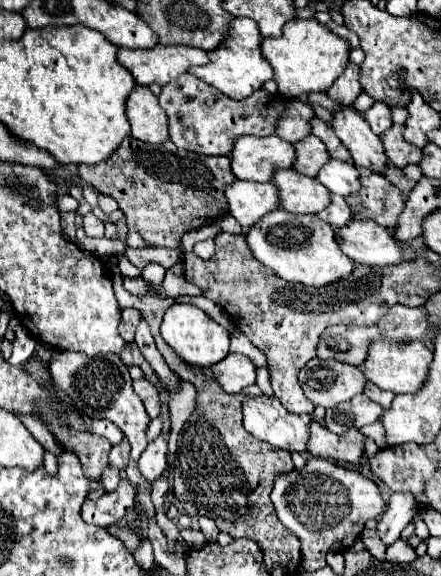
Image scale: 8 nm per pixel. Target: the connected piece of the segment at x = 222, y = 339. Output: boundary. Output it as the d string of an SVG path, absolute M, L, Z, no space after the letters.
M174 303L164 313L162 337L178 353L178 357L182 357L188 365L194 367L210 367L222 361L228 355L228 347L230 347L228 331L222 325L218 325L212 317L208 317L202 309L188 303Z

